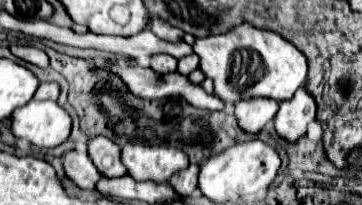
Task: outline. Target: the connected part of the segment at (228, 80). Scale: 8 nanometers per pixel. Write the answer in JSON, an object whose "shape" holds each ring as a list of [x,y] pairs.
{"shape":[[[241,24],[227,34],[197,38],[193,52],[199,56],[201,72],[213,80],[213,94],[225,104],[251,98],[285,102],[307,80],[307,60],[291,42],[275,32],[259,30],[249,24]]]}

